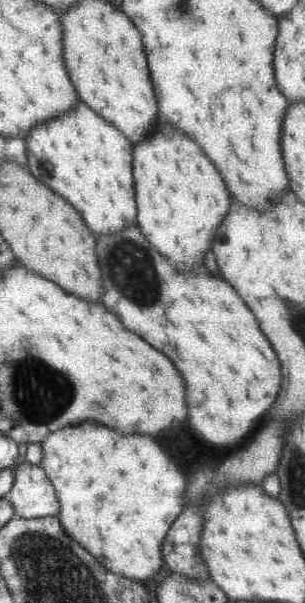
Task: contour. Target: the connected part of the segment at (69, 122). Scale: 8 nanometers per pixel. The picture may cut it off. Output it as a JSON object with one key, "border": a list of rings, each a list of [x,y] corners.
{"border":[[[81,101],[66,113],[35,125],[23,142],[28,173],[72,205],[93,236],[113,235],[136,223],[132,144]]]}

